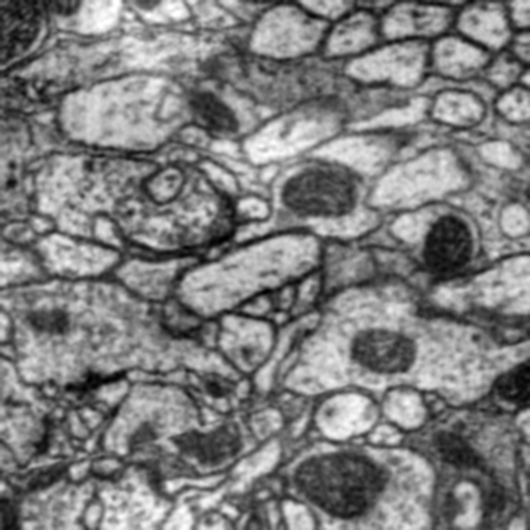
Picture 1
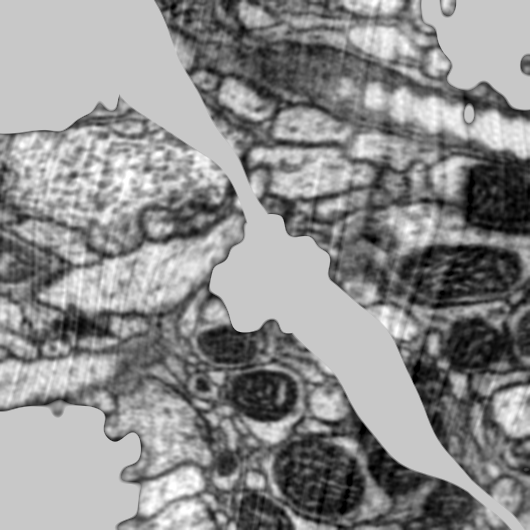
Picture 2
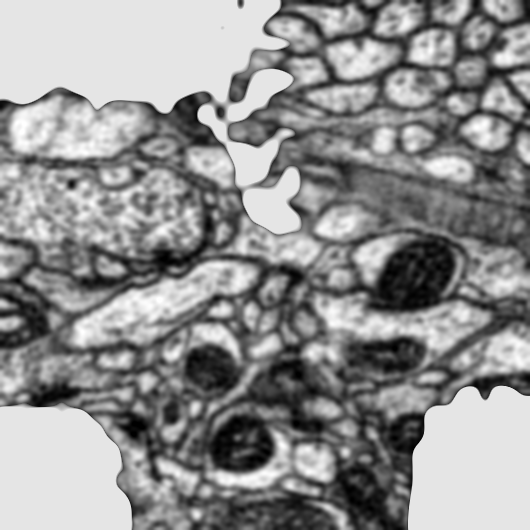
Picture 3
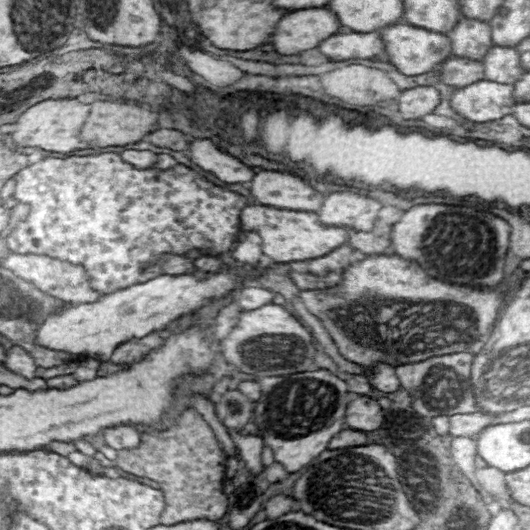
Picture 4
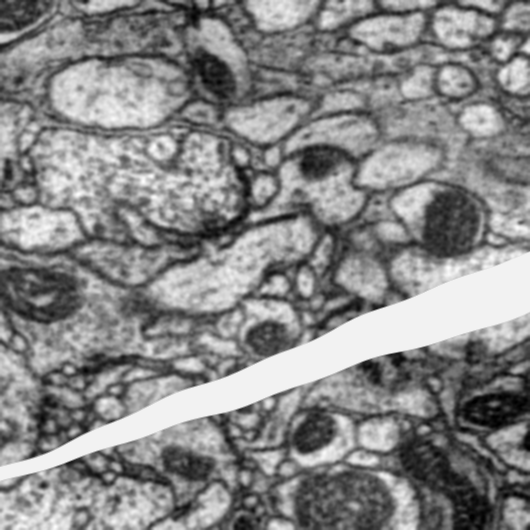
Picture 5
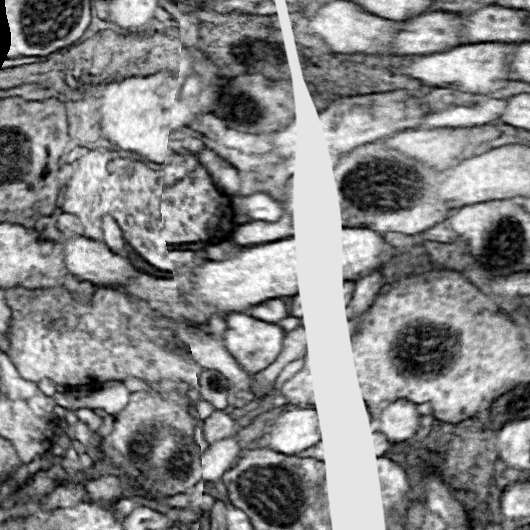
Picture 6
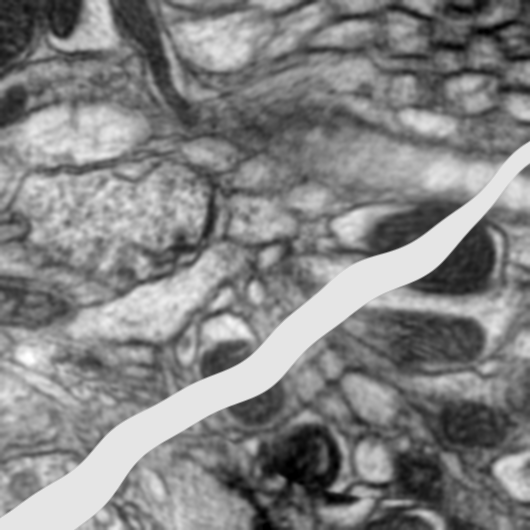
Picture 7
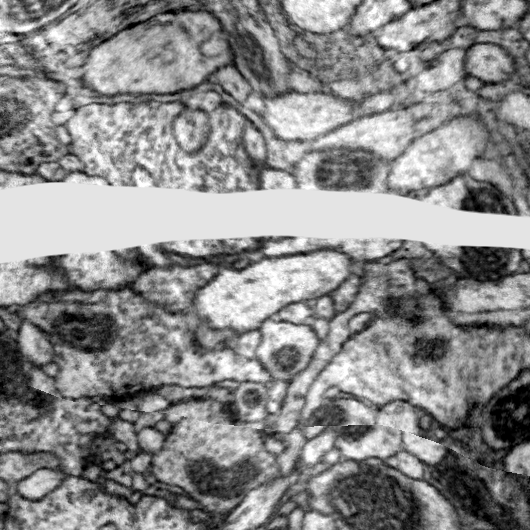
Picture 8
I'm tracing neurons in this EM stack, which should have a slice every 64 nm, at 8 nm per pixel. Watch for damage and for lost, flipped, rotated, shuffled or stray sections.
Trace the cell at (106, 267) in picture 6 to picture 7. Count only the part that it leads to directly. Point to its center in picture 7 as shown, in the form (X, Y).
(0, 261)

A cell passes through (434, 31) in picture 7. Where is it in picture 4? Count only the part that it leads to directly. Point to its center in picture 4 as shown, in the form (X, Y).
(411, 50)

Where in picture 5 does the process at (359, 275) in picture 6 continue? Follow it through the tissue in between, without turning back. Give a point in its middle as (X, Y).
(214, 284)

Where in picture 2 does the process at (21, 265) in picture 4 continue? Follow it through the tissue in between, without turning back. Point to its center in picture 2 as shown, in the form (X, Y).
(56, 238)

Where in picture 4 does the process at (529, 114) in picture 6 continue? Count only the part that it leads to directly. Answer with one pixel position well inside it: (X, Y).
(414, 104)

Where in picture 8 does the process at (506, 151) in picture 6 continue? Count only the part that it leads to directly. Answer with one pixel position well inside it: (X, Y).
(432, 159)

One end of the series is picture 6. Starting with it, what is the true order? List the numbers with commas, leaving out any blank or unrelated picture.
6, 1, 8, 5, 3, 7, 2, 4

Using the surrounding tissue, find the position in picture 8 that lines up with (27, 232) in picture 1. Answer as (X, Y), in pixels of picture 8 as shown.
(69, 173)

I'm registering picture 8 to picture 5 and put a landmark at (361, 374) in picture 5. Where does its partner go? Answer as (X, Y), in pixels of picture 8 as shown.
(373, 356)

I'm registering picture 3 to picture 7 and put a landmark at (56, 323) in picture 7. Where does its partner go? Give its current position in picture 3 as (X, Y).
(26, 340)

